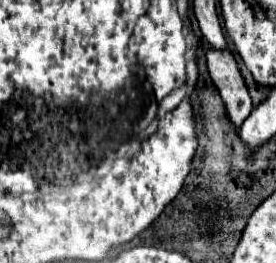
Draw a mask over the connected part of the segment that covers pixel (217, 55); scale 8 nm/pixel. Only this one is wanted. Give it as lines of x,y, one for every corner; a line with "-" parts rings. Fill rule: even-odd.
212,47
206,51
206,61
208,61
208,73
210,79
214,81
216,89
222,95
222,101
226,103
226,111
230,121
240,127
242,121
250,115
252,111
252,101
248,95
248,87
242,79
242,73
238,69
238,63
230,49
224,51
214,51

